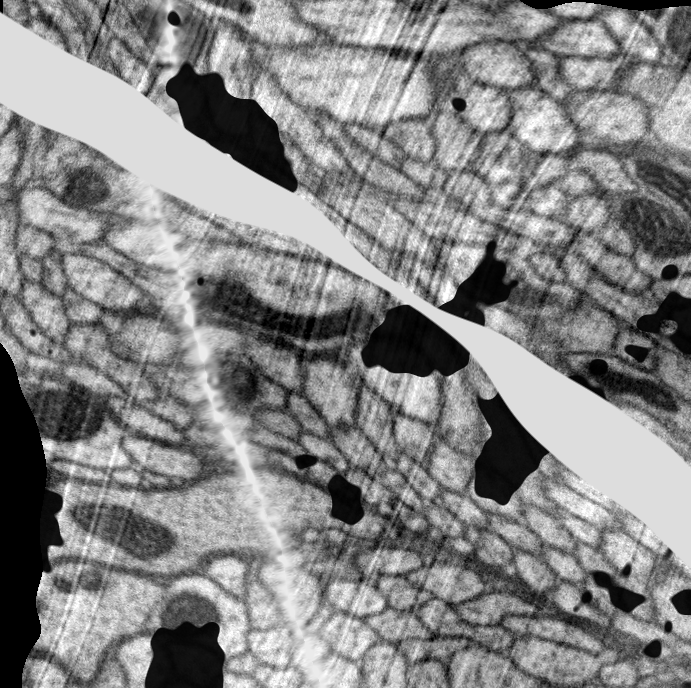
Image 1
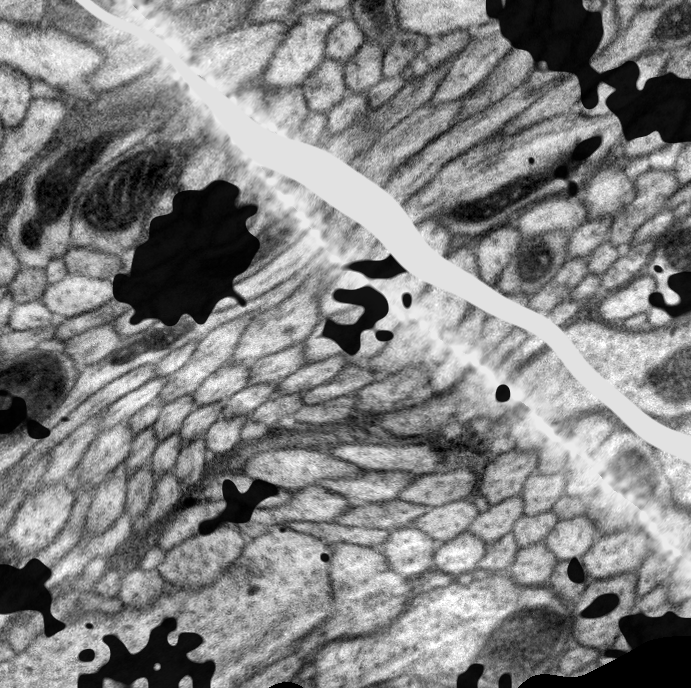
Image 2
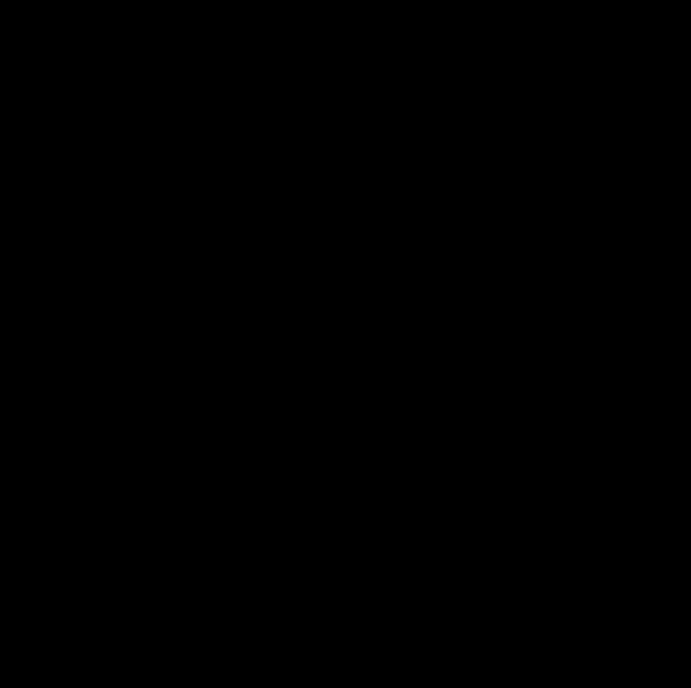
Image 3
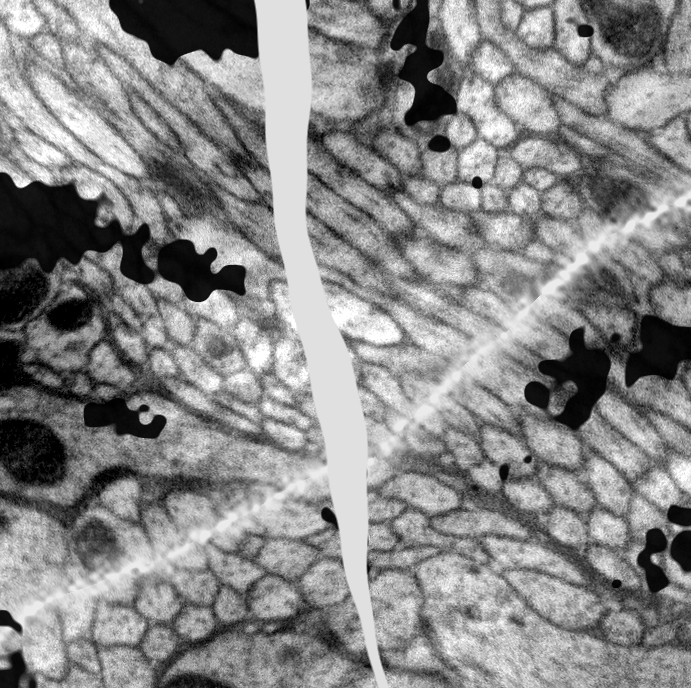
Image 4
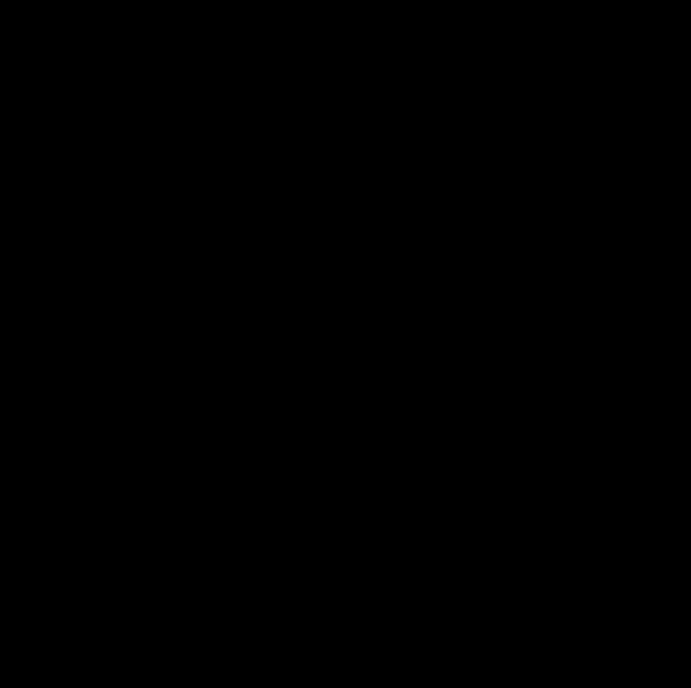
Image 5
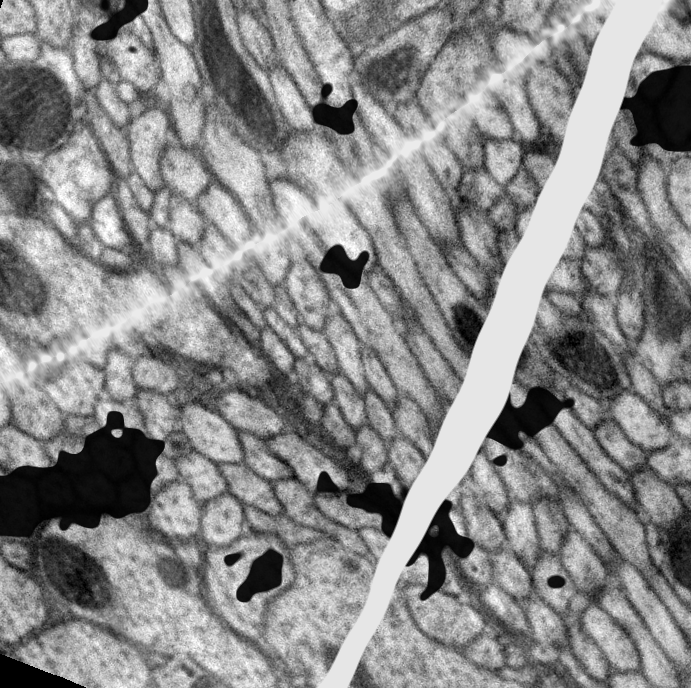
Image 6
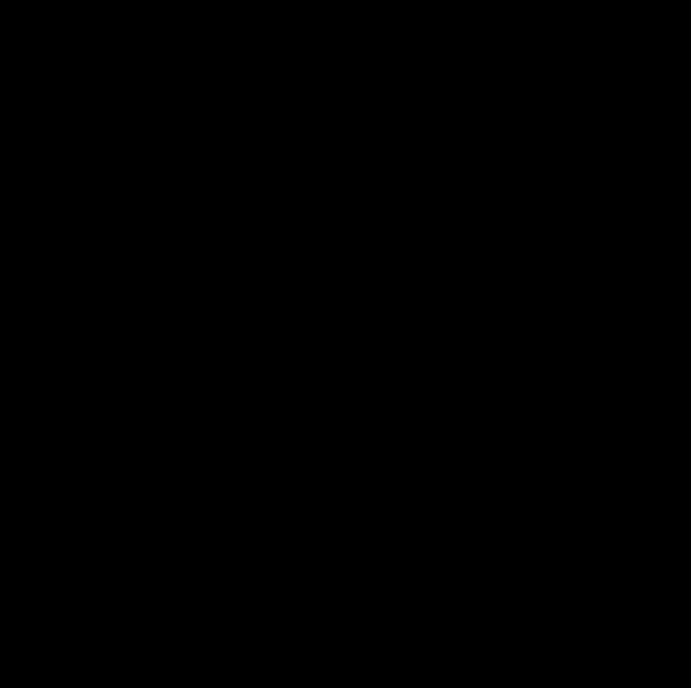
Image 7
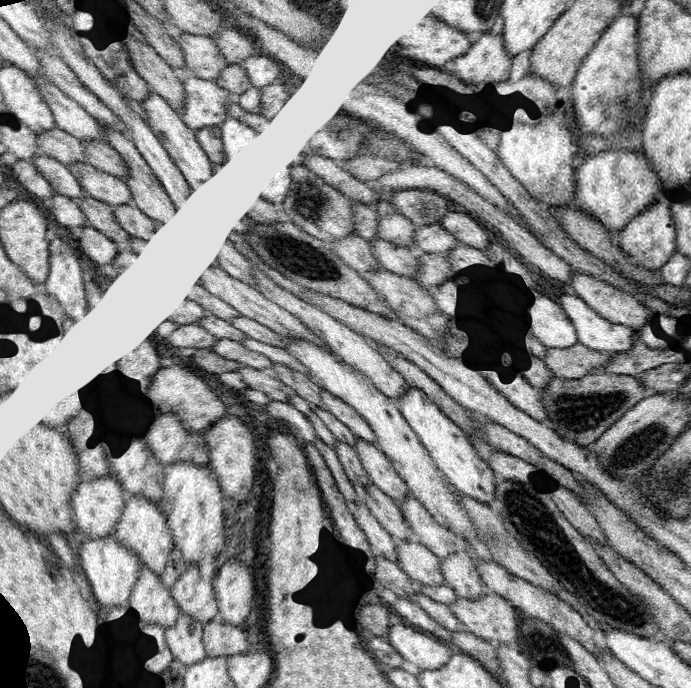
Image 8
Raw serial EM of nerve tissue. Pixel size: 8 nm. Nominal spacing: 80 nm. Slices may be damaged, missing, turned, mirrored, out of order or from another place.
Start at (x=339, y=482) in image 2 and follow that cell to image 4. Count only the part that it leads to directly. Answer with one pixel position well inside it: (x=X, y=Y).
(x=374, y=508)

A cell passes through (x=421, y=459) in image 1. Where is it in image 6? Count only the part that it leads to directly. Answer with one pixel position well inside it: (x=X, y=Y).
(x=380, y=382)

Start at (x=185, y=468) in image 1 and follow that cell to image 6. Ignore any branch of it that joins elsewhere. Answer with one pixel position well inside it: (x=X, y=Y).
(x=107, y=221)

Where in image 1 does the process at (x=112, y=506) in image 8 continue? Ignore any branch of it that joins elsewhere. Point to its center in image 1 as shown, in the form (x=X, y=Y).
(x=385, y=669)

